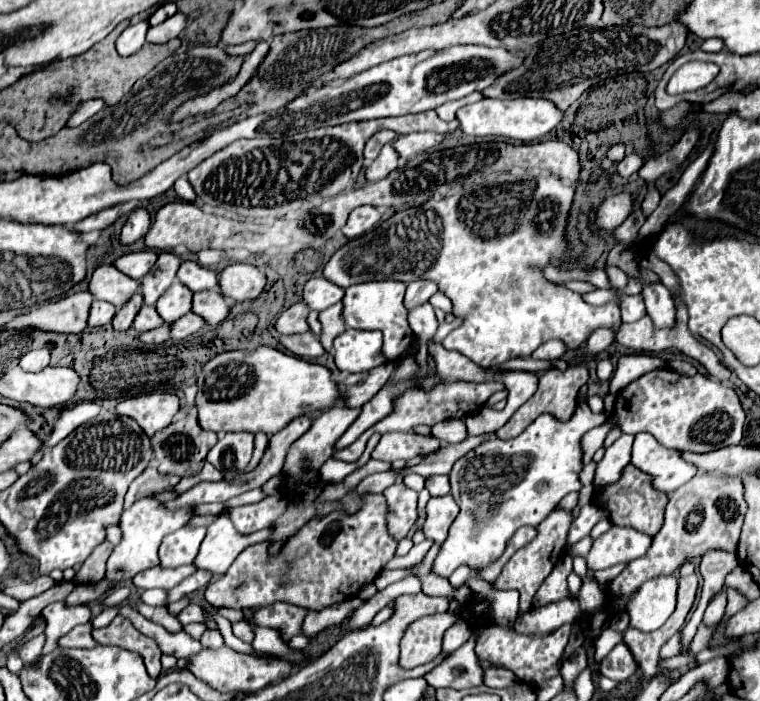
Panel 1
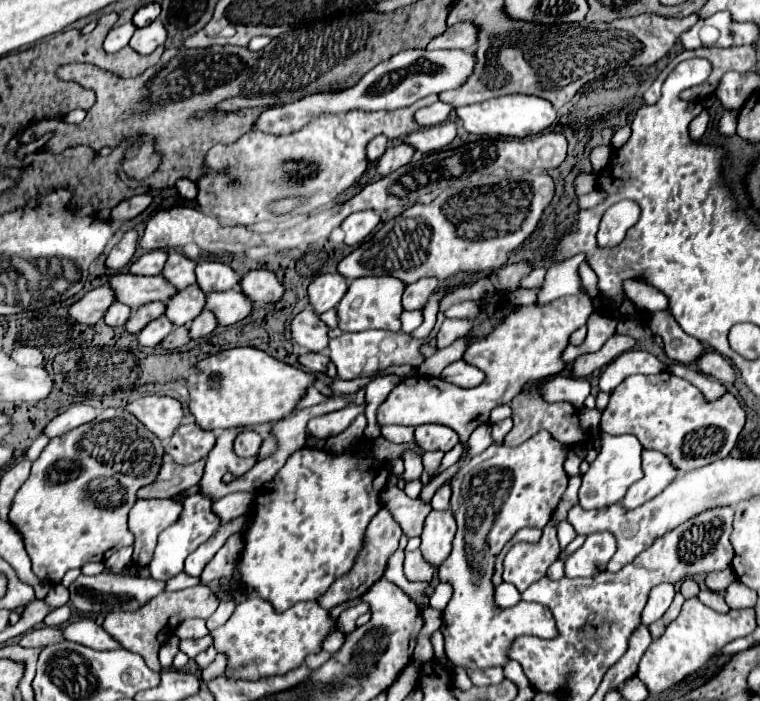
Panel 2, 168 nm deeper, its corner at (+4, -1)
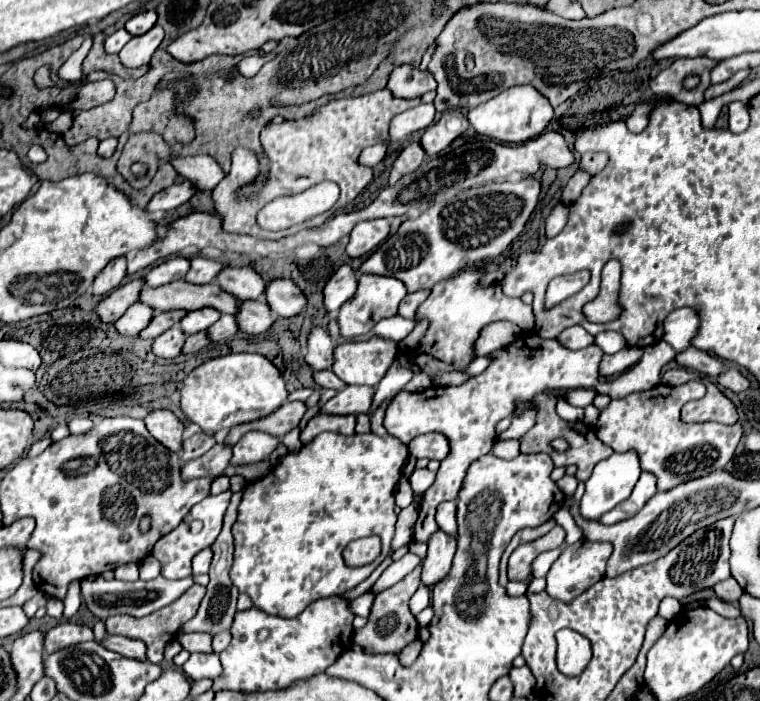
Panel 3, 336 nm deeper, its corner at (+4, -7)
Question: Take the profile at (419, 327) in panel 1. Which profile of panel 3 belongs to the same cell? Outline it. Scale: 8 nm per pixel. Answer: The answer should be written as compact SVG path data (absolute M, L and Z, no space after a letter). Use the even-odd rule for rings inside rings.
M392 316L392 318L384 318L376 324L376 328L370 332L353 338L353 341L368 340L368 336L374 336L374 334L380 334L384 338L390 338L390 340L396 340L396 342L402 342L412 330L414 330L416 322L414 320L406 320L402 316Z

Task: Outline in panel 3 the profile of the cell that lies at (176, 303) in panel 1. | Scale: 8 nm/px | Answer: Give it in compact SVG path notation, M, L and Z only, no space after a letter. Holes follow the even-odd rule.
M200 308L186 312L186 316L180 320L180 328L184 334L194 334L208 330L216 320L220 318L220 312L216 308Z

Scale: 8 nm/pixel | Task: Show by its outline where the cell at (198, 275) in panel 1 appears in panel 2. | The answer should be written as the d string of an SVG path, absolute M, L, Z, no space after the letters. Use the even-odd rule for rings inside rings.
M202 260L196 266L196 278L198 278L198 286L206 294L210 294L210 292L222 292L222 290L230 290L238 286L242 274L234 272L228 264L214 262L214 260Z

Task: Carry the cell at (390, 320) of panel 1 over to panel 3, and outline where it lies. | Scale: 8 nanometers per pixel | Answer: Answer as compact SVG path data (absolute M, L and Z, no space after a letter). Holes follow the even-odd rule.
M360 274L356 296L352 296L352 300L348 300L348 304L344 304L344 308L340 308L340 316L338 316L340 334L344 338L354 338L354 336L368 334L382 318L390 318L390 316L398 314L398 306L404 300L406 294L408 294L406 286L396 278Z

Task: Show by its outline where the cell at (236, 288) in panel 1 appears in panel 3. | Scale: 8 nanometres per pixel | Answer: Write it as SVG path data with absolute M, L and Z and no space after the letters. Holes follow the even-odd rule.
M288 278L272 280L266 286L264 296L266 296L266 302L268 302L270 310L276 316L284 316L284 318L296 316L306 306L306 298L304 298L302 290Z

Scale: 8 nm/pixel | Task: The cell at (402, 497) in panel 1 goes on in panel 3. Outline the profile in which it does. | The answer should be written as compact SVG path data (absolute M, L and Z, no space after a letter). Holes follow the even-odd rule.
M422 468L422 470L416 470L412 476L410 476L410 486L414 490L414 496L422 494L424 490L428 490L434 482L434 472L430 472L428 468Z

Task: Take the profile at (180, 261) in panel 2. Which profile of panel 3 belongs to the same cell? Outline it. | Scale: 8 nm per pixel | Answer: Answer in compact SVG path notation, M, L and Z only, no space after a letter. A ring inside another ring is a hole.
M190 258L190 270L184 276L184 280L190 284L208 284L208 282L214 282L216 272L220 272L220 268L224 268L224 264L218 260Z

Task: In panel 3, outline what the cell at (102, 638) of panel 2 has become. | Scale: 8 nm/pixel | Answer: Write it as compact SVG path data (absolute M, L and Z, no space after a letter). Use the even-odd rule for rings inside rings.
M106 636L102 642L100 642L104 648L112 650L112 652L118 652L126 658L136 658L136 660L144 660L144 644L140 640L132 640L132 638L124 638L124 636Z

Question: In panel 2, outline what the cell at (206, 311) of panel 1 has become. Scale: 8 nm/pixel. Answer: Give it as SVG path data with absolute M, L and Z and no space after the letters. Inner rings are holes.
M236 286L236 288L226 290L226 292L212 292L212 294L208 294L206 308L216 314L220 326L230 326L230 324L236 324L236 322L248 318L252 314L252 310L254 310L254 304Z

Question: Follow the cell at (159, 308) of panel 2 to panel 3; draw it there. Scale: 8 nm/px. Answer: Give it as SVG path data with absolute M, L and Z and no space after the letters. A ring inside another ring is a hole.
M172 310L172 312L158 312L154 314L154 318L150 320L150 324L140 332L140 338L150 338L154 340L156 336L160 336L162 332L166 332L168 328L172 328L174 324L180 322L180 318L184 316L186 312L180 312L180 310Z

